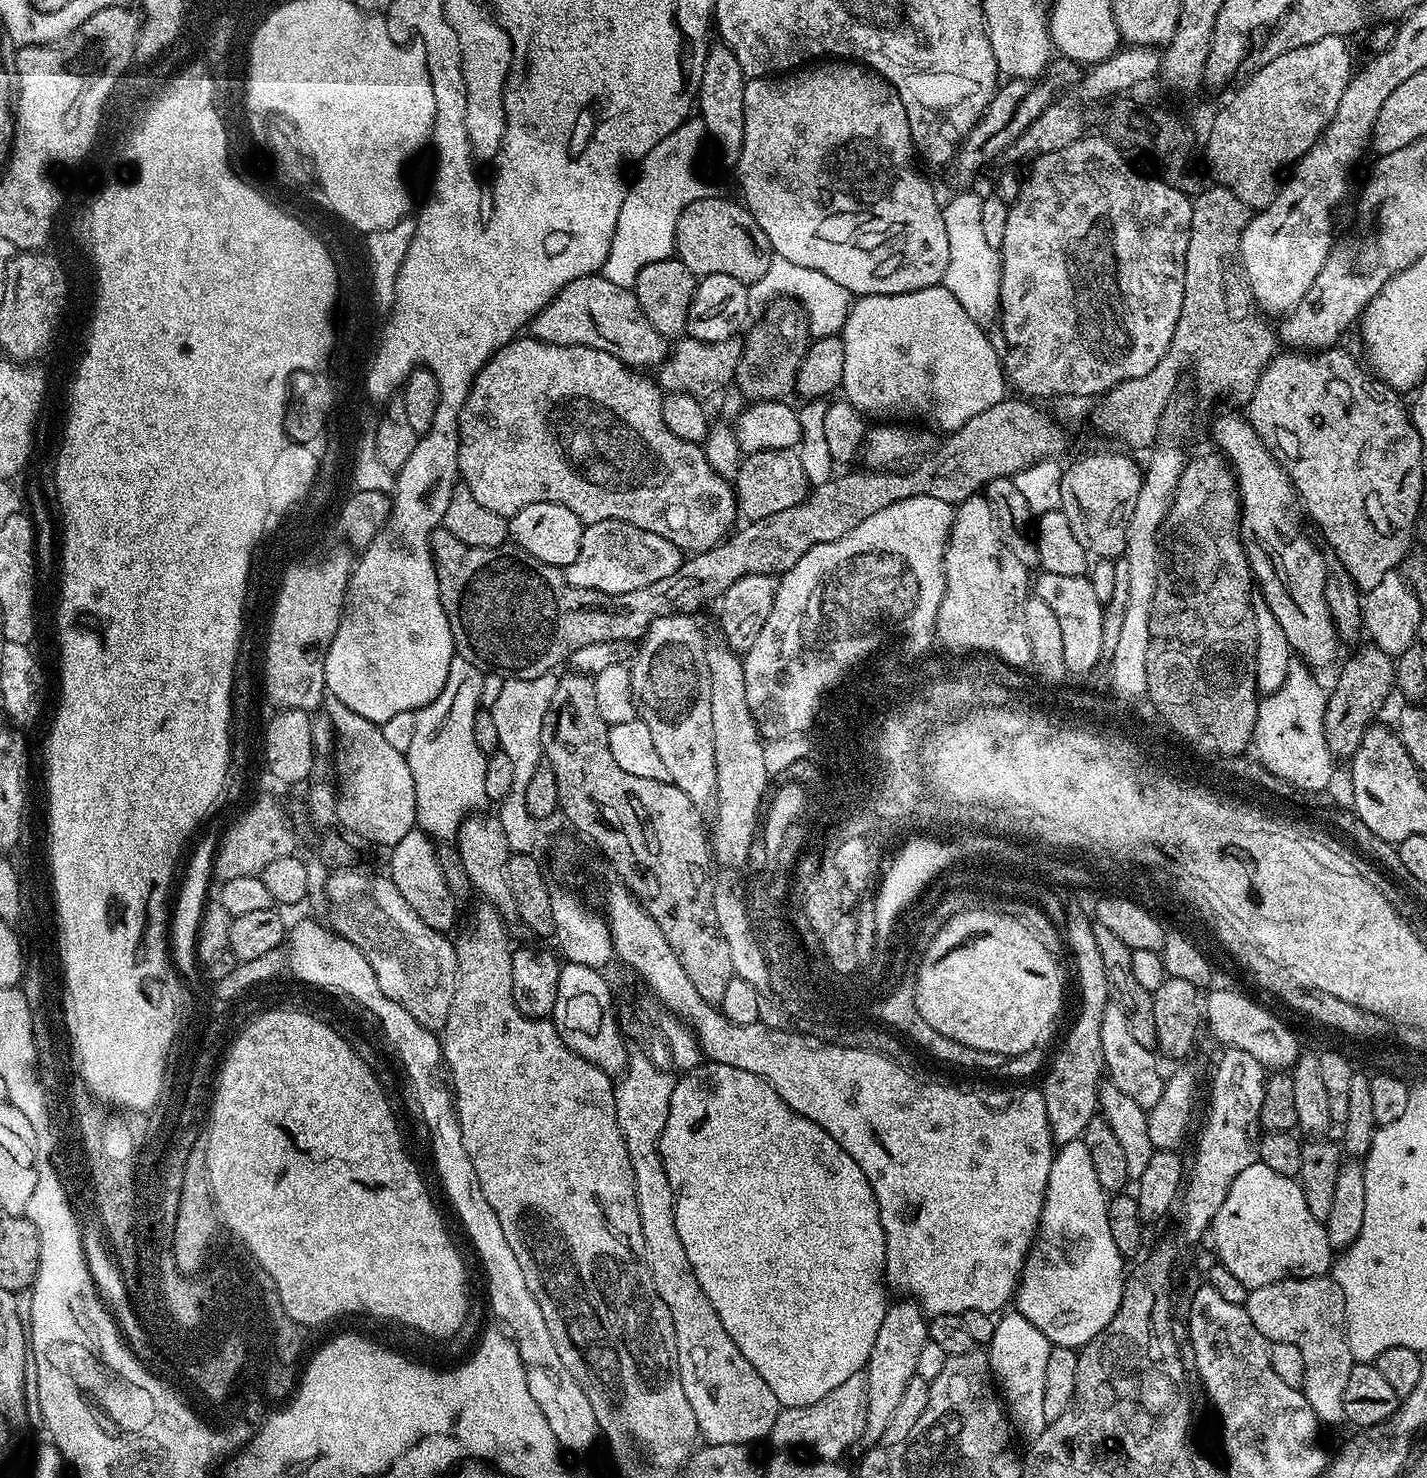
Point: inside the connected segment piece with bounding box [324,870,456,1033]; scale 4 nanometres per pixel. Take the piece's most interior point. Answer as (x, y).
(416, 965)

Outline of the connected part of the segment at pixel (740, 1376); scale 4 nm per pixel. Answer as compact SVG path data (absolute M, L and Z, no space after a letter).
M632 1054L628 1058L628 1068L614 1084L618 1126L634 1170L644 1260L654 1278L654 1290L658 1290L672 1315L676 1365L680 1367L686 1402L690 1402L694 1410L697 1433L709 1444L752 1446L755 1440L763 1436L765 1439L771 1433L782 1406L778 1398L774 1398L774 1390L766 1386L762 1374L746 1362L742 1350L734 1346L734 1338L726 1334L726 1326L722 1326L722 1318L718 1318L718 1310L714 1310L710 1298L706 1298L706 1290L698 1286L694 1266L690 1266L682 1238L678 1238L676 1203L670 1190L670 1178L666 1178L666 1166L662 1166L660 1157L660 1139L670 1114L670 1094L674 1094L676 1081L677 1077L651 1055Z

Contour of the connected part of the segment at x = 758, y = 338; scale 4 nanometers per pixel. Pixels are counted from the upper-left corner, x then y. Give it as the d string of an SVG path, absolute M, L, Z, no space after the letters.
M779 298L764 312L764 317L753 323L747 329L748 336L743 337L744 349L738 362L736 370L735 387L740 387L740 392L745 396L745 401L755 402L757 400L781 400L791 397L796 391L796 375L798 366L806 354L810 343L810 333L808 331L808 318L804 314L803 308L795 300Z

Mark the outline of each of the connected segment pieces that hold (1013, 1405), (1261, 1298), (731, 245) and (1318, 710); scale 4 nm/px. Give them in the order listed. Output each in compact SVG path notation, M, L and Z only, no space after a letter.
M1012 1310L1004 1315L996 1320L994 1340L986 1345L988 1366L992 1370L994 1384L1002 1397L1011 1427L1017 1433L1020 1431L1025 1436L1025 1441L1031 1442L1042 1434L1046 1423L1042 1414L1042 1390L1050 1345L1046 1334L1042 1334L1038 1326L1026 1322L1020 1312Z
M1328 1276L1279 1280L1249 1291L1246 1305L1250 1322L1258 1326L1262 1335L1272 1342L1290 1342L1302 1350L1304 1363L1304 1397L1321 1425L1344 1420L1342 1394L1346 1378L1354 1363L1348 1345L1348 1331L1344 1329L1346 1302L1335 1279Z
M706 194L702 198L698 198L694 202L690 202L690 206L686 206L686 210L682 210L682 214L676 223L676 251L675 259L680 260L686 266L686 270L690 270L698 278L709 276L710 274L730 274L730 278L738 278L743 284L755 285L755 280L760 280L772 268L772 260L774 261L774 253L770 246L770 238L766 238L766 234L762 234L762 226L758 226L758 222L750 214L750 210L744 207L743 203L727 200L724 196L712 196Z
M1292 656L1282 686L1267 693L1257 703L1252 746L1256 748L1256 758L1270 772L1312 792L1325 790L1334 767L1334 757L1325 738L1328 692L1311 672L1311 667L1299 656Z

